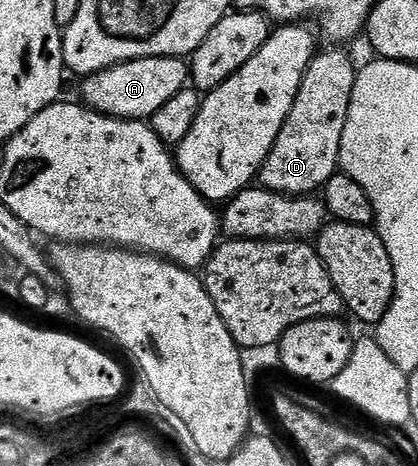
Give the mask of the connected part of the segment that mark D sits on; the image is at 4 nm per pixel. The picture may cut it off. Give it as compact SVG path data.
M346 49L319 50L302 76L292 113L272 145L272 153L262 166L257 182L268 191L281 195L309 195L321 192L327 181L339 170L340 137L344 137L344 121L348 121L348 105L358 76Z

